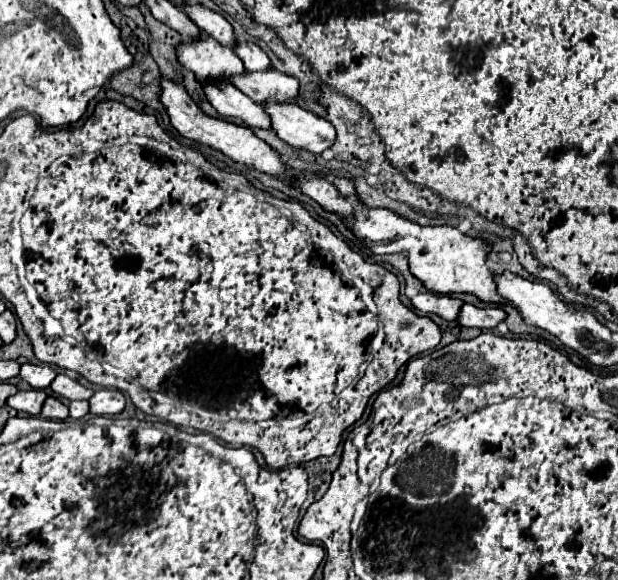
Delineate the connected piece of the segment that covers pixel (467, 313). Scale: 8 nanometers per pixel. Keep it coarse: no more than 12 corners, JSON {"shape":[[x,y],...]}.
{"shape":[[465,303],[459,323],[477,329],[495,329],[505,321],[501,307]]}

